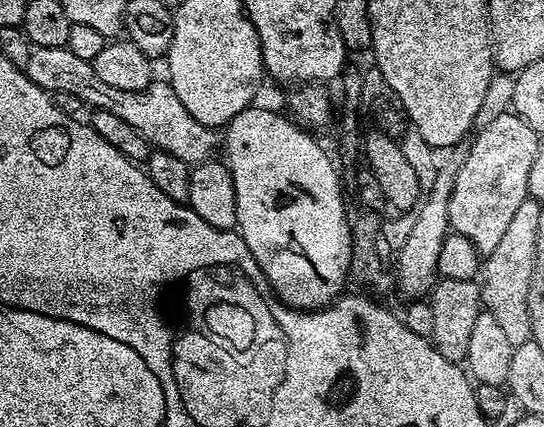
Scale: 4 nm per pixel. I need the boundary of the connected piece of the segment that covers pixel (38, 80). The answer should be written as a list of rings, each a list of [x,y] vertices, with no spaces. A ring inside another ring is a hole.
[[[50,46],[49,48],[33,47],[30,62],[26,62],[24,73],[42,90],[49,94],[69,93],[80,98],[84,105],[92,110],[106,110],[118,118],[123,118],[129,126],[134,126],[142,138],[153,148],[166,154],[174,154],[174,158],[182,158],[190,166],[211,160],[218,152],[218,136],[202,122],[198,122],[178,102],[178,94],[174,94],[172,85],[167,82],[153,82],[142,90],[118,90],[107,82],[102,82],[98,74],[94,74],[92,61],[78,58],[69,48]]]

